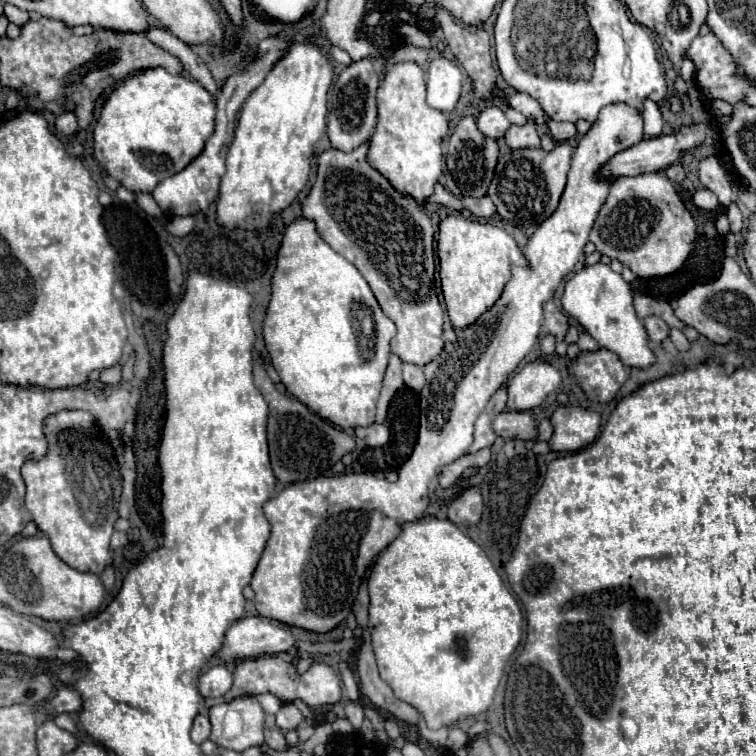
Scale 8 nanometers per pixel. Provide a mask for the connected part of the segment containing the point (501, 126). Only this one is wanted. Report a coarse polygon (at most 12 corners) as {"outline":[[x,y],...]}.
{"outline":[[486,106],[478,116],[484,136],[502,138],[510,126],[498,106]]}

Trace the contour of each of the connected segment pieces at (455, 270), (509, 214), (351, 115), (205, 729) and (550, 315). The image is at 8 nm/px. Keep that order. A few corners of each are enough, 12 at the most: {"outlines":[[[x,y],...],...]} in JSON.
{"outlines":[[[446,216],[438,238],[450,322],[466,328],[500,298],[516,240]],[[574,148],[502,154],[488,188],[498,214],[534,228],[552,216]],[[372,60],[338,76],[328,114],[332,148],[352,152],[376,128]],[[204,714],[194,718],[192,740],[202,744],[210,736],[210,722]],[[552,300],[544,304],[540,338],[554,334],[564,338],[568,316]]]}

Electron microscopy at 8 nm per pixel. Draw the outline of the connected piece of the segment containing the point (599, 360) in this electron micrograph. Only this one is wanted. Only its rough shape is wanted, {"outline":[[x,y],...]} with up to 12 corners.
{"outline":[[606,348],[580,352],[568,372],[592,402],[610,402],[630,368]]}

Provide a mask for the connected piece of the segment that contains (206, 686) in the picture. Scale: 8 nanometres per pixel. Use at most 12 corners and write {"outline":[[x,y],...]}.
{"outline":[[226,666],[208,668],[198,682],[204,698],[220,698],[232,686]]}

